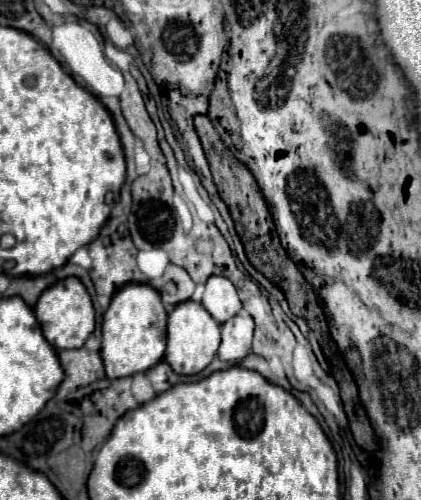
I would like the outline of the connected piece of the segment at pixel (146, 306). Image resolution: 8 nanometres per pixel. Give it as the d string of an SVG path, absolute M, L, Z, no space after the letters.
M129 283L113 295L109 309L103 315L103 347L101 359L109 379L145 373L163 361L167 339L167 313L161 303L161 295L149 285Z

